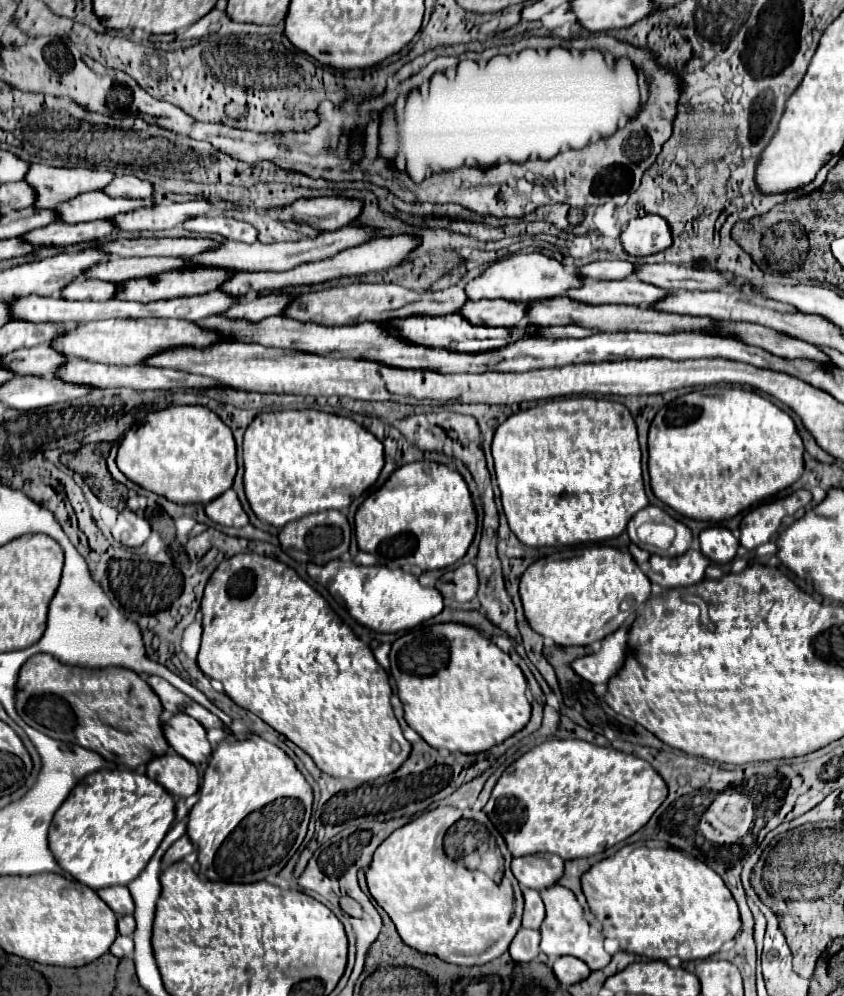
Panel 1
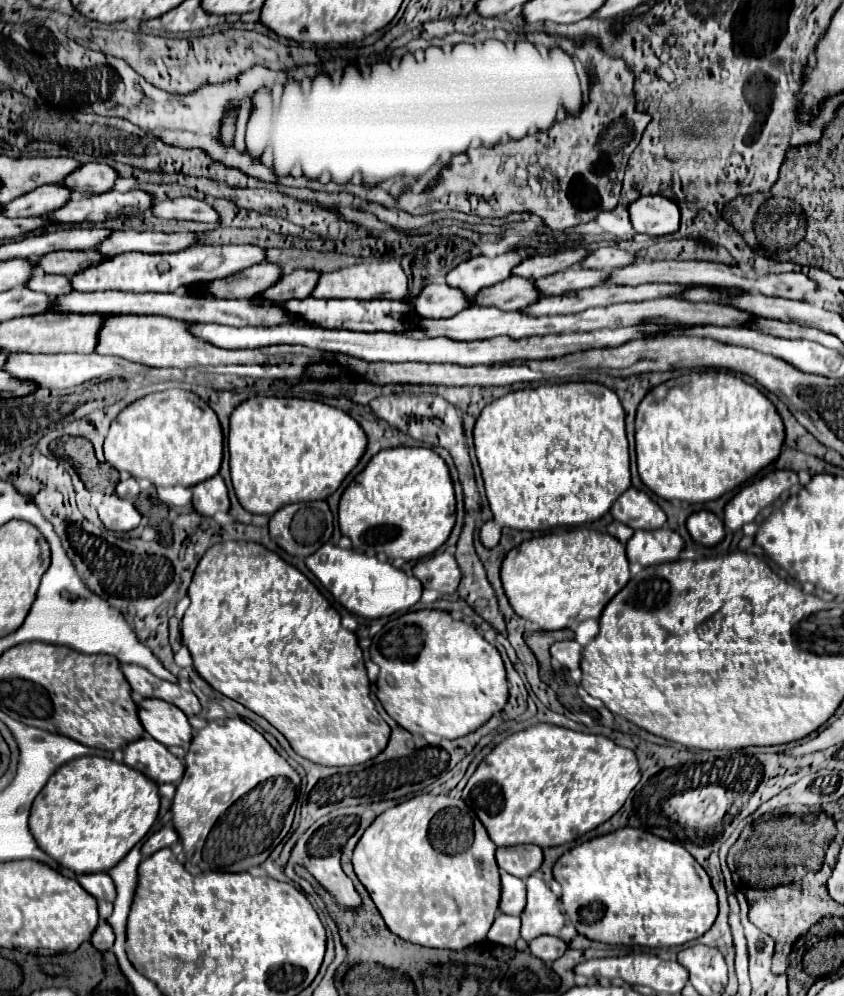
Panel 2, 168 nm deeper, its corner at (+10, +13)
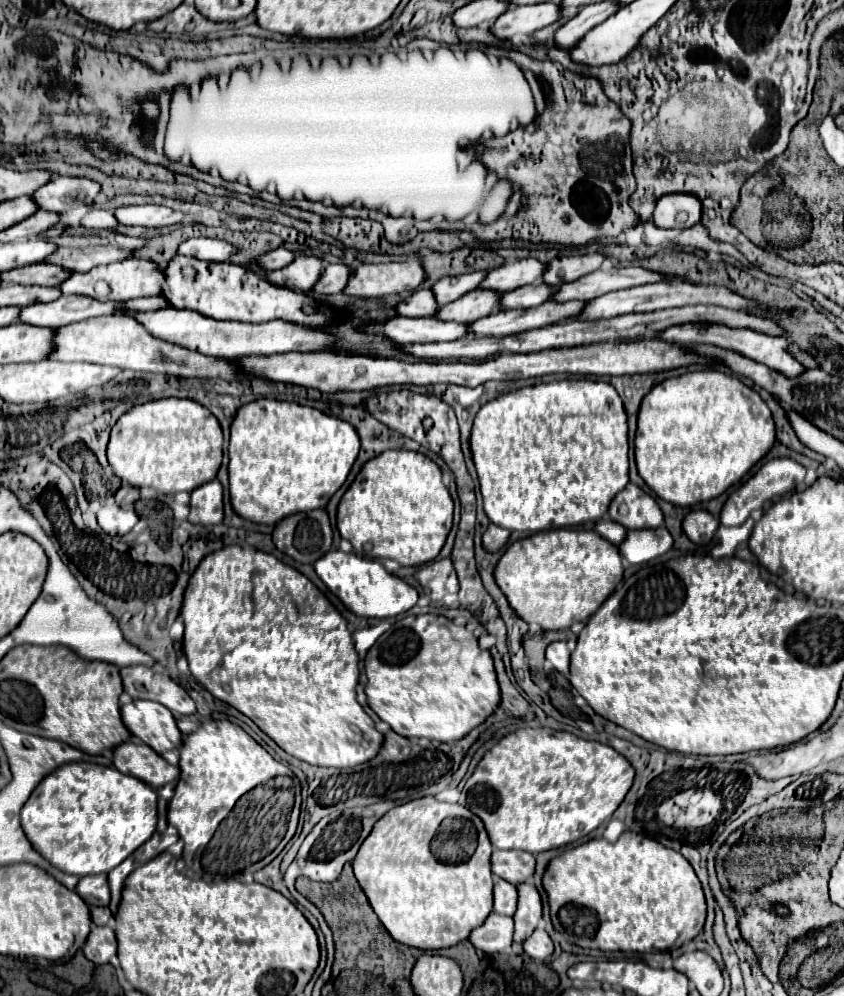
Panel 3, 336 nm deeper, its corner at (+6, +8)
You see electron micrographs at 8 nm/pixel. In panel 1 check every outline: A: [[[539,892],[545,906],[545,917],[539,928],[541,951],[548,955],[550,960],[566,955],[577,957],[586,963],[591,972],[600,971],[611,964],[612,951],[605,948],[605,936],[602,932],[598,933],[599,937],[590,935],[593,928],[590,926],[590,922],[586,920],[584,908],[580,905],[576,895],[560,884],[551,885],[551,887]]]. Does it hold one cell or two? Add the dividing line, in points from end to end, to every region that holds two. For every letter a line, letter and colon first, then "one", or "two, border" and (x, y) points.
A: one

